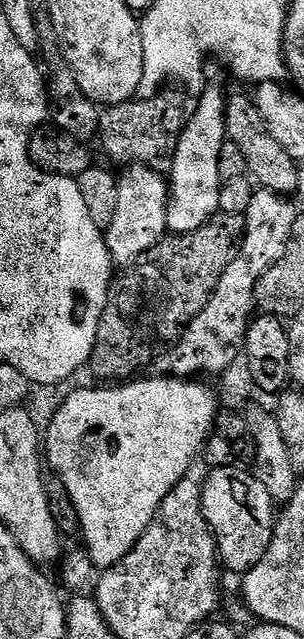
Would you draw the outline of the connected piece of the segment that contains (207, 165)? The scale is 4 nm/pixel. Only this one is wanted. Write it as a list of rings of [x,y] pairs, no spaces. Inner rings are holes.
[[[209,86],[197,102],[197,111],[185,123],[185,130],[175,152],[173,169],[167,175],[169,207],[167,230],[169,234],[190,234],[195,228],[203,228],[221,209],[221,177],[219,176],[219,152],[227,140],[225,133],[225,104],[227,94],[217,86]]]

